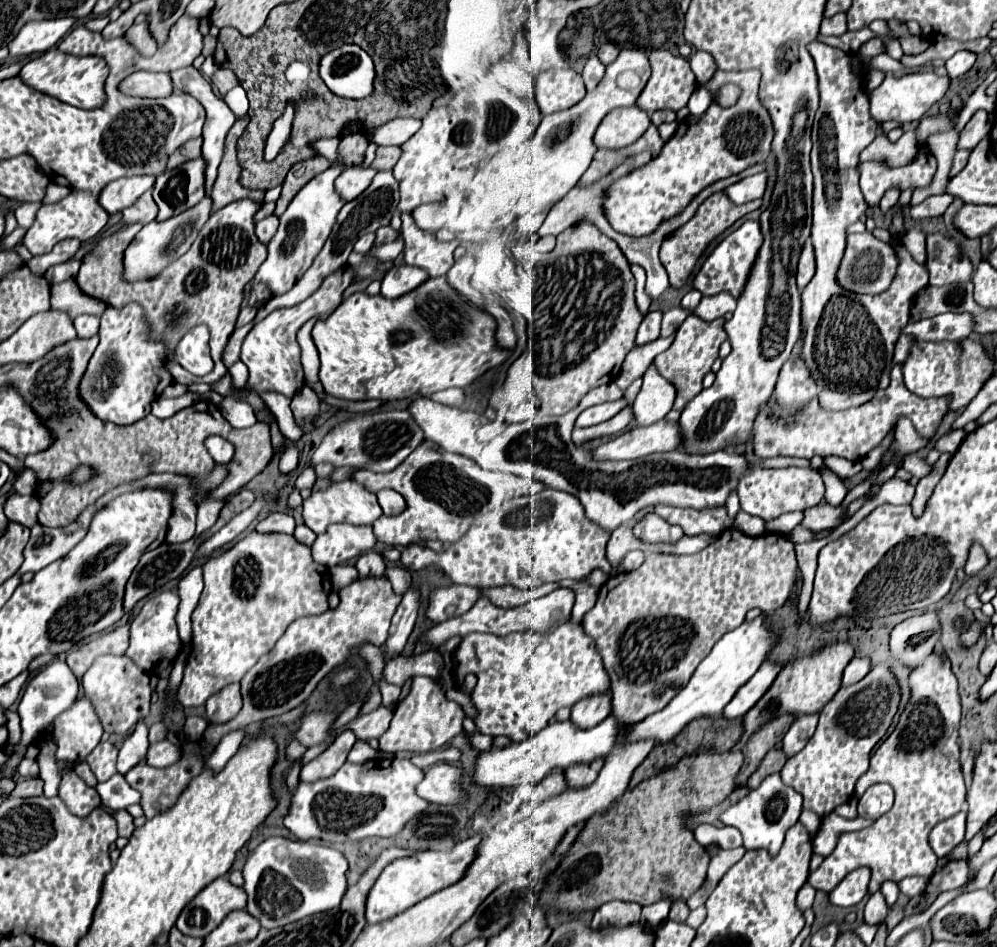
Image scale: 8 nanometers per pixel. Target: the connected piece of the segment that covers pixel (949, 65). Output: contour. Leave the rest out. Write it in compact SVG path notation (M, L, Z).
M959 51L955 53L951 59L945 61L945 69L949 77L959 77L963 73L967 73L975 63L975 53L971 51Z

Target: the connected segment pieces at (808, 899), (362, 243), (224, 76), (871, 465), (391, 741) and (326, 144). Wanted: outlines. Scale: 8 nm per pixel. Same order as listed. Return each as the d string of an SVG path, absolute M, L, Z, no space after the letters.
M805 883L803 887L799 890L796 903L800 909L808 909L811 908L814 902L816 890L809 885L809 883Z
M365 233L357 239L355 243L355 251L357 253L369 253L371 247L373 247L373 241L375 241L375 233Z
M217 69L215 73L213 73L213 77L211 77L211 83L213 83L213 87L219 91L219 95L225 95L231 87L235 87L239 81L237 81L237 77L229 71L229 69Z
M893 431L889 433L889 437L885 439L885 443L881 445L881 447L877 447L877 449L873 449L861 463L863 463L863 469L875 469L879 463L881 463L881 459L885 457L885 453L891 449L891 443L893 443Z
M413 677L409 695L395 707L391 727L379 737L379 751L387 751L387 753L435 751L463 731L461 721L463 721L463 709L457 703L445 699L441 687L435 683L435 679Z
M317 139L317 143L313 143L313 151L317 155L323 155L327 157L329 161L333 161L335 167L343 167L339 161L337 161L337 145L339 145L339 139Z

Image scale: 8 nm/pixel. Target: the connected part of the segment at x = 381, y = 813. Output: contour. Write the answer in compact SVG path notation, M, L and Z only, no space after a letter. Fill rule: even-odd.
M395 757L393 761L373 759L363 765L346 761L335 775L327 779L319 779L313 783L299 781L295 791L291 793L291 807L283 819L283 825L297 839L303 839L303 841L321 839L329 843L345 843L345 841L361 841L367 837L395 837L413 815L429 807L429 803L425 803L425 799L421 799L415 793L415 787L421 781L421 775L423 775L423 769L415 767L407 757Z

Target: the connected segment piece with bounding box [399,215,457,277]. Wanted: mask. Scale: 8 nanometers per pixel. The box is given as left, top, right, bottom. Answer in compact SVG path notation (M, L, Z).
M401 215L401 221L403 225L399 235L405 243L403 263L425 269L429 277L445 275L455 263L453 251L457 249L457 241L449 241L449 243L437 241L433 233L417 229L411 215Z

